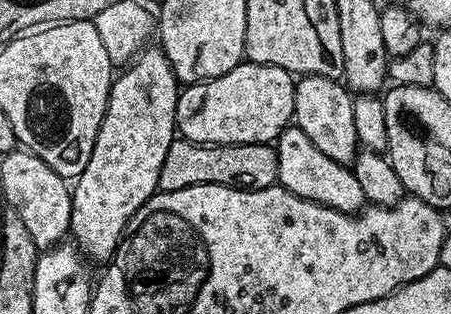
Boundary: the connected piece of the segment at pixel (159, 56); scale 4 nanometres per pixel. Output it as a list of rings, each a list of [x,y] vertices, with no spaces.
[[[145,48],[121,71],[113,79],[107,112],[103,116],[99,136],[95,136],[95,148],[91,148],[91,160],[87,160],[87,168],[83,168],[83,172],[71,186],[71,238],[90,263],[108,263],[117,251],[117,245],[121,243],[121,236],[125,233],[125,226],[131,216],[139,212],[148,198],[158,193],[163,159],[167,156],[167,148],[171,148],[175,140],[179,83],[164,50]]]

